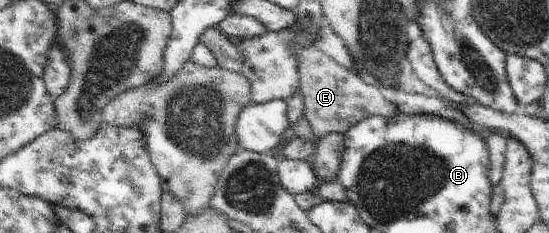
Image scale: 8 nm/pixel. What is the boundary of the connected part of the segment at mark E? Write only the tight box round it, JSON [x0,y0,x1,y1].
[294,45,401,141]

